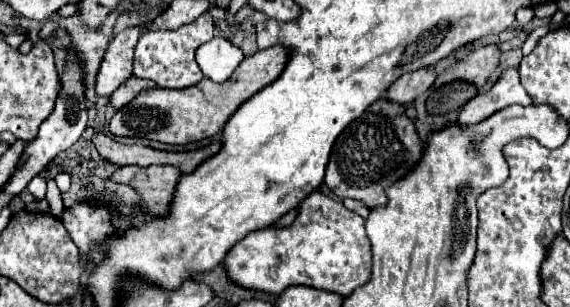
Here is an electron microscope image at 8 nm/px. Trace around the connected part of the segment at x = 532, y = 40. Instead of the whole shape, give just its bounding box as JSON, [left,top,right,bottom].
[522,24,550,55]

